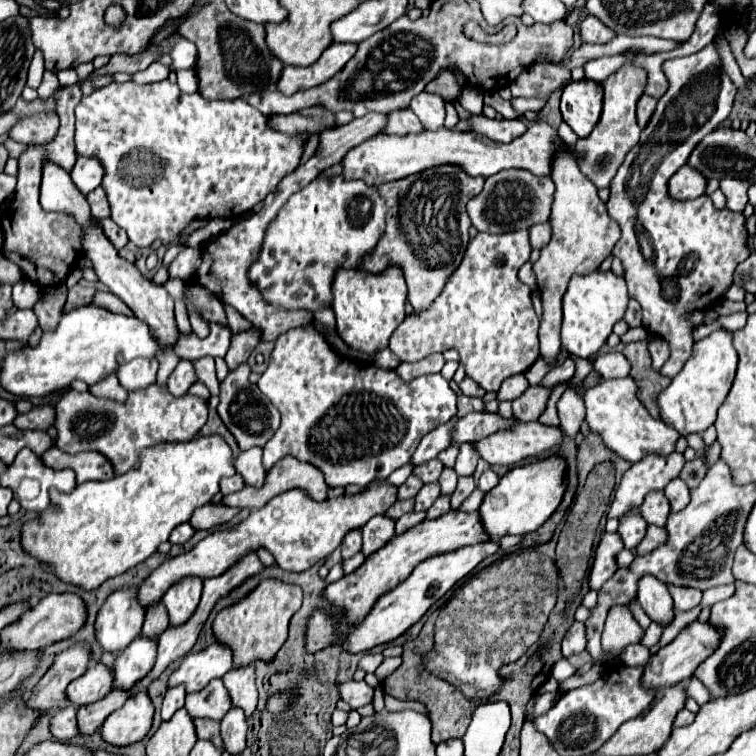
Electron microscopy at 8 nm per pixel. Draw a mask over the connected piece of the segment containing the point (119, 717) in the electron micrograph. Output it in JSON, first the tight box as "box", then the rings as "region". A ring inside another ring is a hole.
{"box":[101,690,153,746],"region":[[[145,690],[131,696],[119,710],[107,716],[101,726],[101,736],[109,744],[127,746],[139,742],[151,728],[153,722],[153,702]]]}

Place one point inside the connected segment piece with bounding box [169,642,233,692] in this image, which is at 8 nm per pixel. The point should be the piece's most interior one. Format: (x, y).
(197, 670)

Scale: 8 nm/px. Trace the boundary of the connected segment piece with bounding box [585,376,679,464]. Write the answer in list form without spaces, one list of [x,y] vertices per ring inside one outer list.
[[[627,378],[617,380],[601,380],[599,386],[585,392],[585,406],[587,406],[587,424],[595,436],[603,440],[603,444],[619,454],[621,458],[633,462],[639,462],[643,456],[657,452],[657,454],[671,454],[675,450],[675,442],[679,438],[679,432],[675,432],[673,426],[665,424],[663,420],[655,420],[647,408],[641,404],[637,396],[639,388],[637,382]]]

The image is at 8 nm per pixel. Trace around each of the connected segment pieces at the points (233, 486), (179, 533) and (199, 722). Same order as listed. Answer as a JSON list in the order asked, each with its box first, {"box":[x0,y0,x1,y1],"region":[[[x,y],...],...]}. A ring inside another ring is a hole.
[{"box":[221,474,245,496],"region":[[[235,474],[235,478],[225,478],[225,480],[221,482],[221,494],[223,494],[223,496],[227,496],[227,494],[231,494],[231,492],[241,490],[243,486],[245,486],[243,478],[241,478],[239,474]]]},{"box":[169,522,195,544],"region":[[[183,522],[183,524],[179,524],[179,526],[171,532],[169,542],[171,542],[171,544],[185,544],[185,542],[193,536],[193,532],[195,532],[195,528],[193,528],[189,522]]]},{"box":[195,718,223,748],"region":[[[197,718],[195,720],[195,730],[197,730],[199,738],[211,740],[215,746],[223,748],[223,738],[219,734],[219,722],[215,722],[211,718]]]}]

